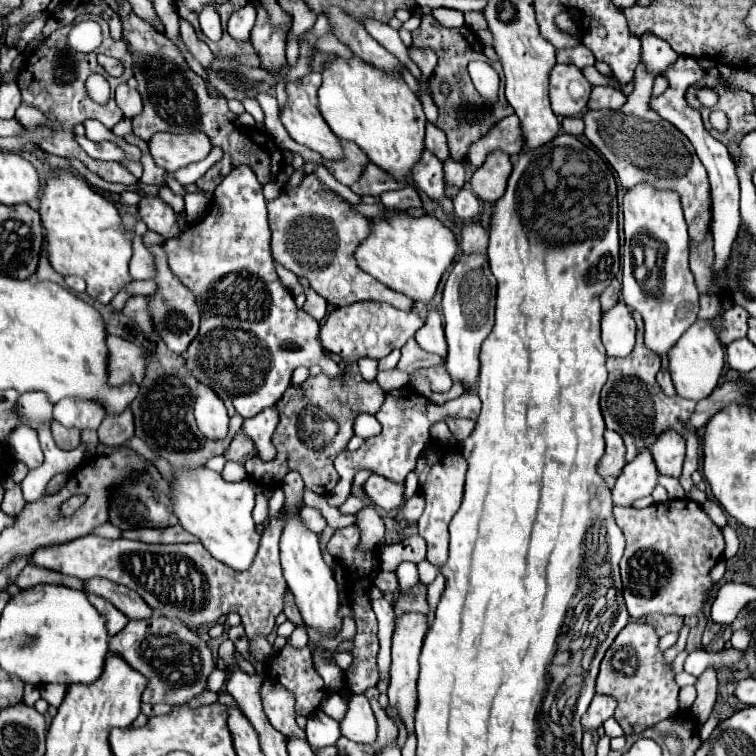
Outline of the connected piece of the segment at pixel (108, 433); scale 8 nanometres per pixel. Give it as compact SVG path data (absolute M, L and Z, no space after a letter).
M127 407L121 415L107 415L97 429L99 441L107 447L119 447L133 437L133 413Z

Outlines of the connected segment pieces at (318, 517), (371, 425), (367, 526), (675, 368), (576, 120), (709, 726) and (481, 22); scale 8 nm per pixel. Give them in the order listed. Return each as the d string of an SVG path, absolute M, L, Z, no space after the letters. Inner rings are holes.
M303 507L301 519L303 519L303 523L305 523L309 529L313 529L315 533L321 533L321 531L325 529L325 525L327 525L325 519L323 519L323 515L321 515L321 511L315 509L315 507Z
M359 413L359 415L355 417L353 431L355 431L357 437L361 437L361 439L369 439L369 437L375 437L375 435L381 433L381 425L379 425L379 421L375 419L375 415Z
M363 507L355 513L357 527L361 529L361 549L373 549L379 539L385 537L385 525L383 519L377 515L375 507Z
M697 319L695 325L691 325L691 329L687 329L681 335L681 339L675 343L675 347L669 351L669 371L671 371L671 379L677 389L677 395L691 401L701 401L707 395L711 395L711 391L719 385L719 379L721 379L721 371L725 363L723 357L725 357L725 349L717 339L717 333L711 321Z
M563 117L561 119L561 129L569 135L581 135L583 133L583 119L581 117Z
M714 709L707 722L699 728L698 733L702 743L711 736L711 733L714 731L717 725L718 725L717 712Z
M465 13L465 25L473 31L479 31L479 29L487 29L487 23L485 23L485 17L481 13Z

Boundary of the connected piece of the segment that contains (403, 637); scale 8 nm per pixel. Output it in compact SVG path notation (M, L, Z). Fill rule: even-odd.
M405 613L395 619L393 631L393 663L391 663L391 683L389 683L389 705L397 711L407 733L415 733L415 709L417 709L417 677L419 677L419 653L423 637L429 629L427 615L423 613Z

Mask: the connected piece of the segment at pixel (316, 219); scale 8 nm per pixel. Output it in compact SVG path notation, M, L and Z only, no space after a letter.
M315 173L305 175L299 187L285 183L279 197L267 201L267 211L273 259L285 269L293 271L299 279L307 279L311 289L331 305L343 307L357 301L375 299L403 311L411 309L413 301L409 297L389 289L359 269L355 249L369 237L371 221L357 213L343 197L329 191Z

